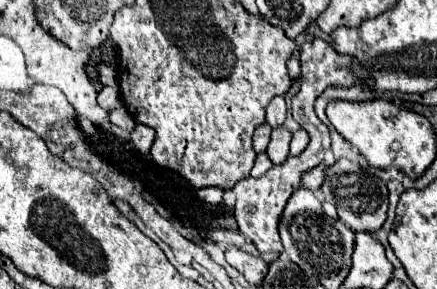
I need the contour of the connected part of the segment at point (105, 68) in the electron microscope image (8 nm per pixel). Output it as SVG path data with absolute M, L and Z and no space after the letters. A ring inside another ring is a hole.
M98 62L98 64L96 64L96 70L98 70L100 82L102 82L104 86L116 86L116 68L112 68L112 66L104 64L104 62Z

